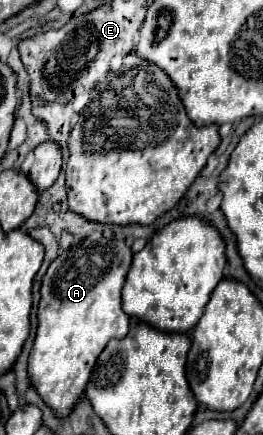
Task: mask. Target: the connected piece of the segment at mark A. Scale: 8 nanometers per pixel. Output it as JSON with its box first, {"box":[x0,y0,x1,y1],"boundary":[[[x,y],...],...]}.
{"box":[27,237,131,419],"boundary":[[[87,237],[59,253],[41,281],[37,337],[27,361],[31,383],[41,399],[63,419],[81,399],[93,365],[111,339],[123,339],[129,317],[121,309],[121,289],[129,271],[131,247],[115,237]]]}

